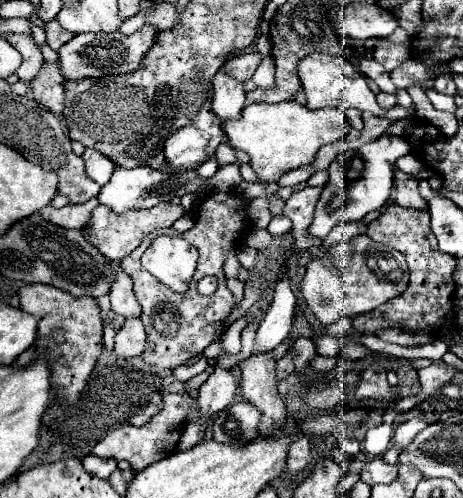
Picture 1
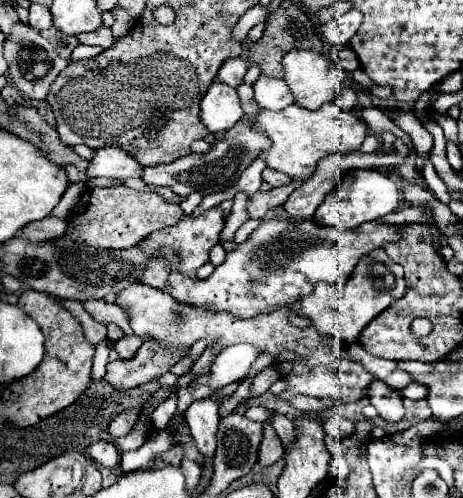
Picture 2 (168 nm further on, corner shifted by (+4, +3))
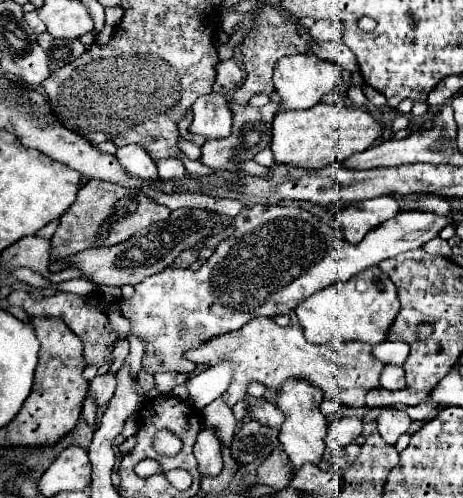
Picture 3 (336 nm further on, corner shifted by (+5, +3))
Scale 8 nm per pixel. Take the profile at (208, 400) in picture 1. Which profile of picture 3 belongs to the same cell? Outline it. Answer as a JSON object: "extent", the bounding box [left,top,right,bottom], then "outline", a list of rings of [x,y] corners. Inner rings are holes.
{"extent":[193,427,223,475],"outline":[[[203,427],[201,433],[197,435],[197,443],[193,447],[193,455],[199,463],[201,475],[219,475],[223,469],[223,459],[221,459],[221,443],[215,435],[215,429]]]}

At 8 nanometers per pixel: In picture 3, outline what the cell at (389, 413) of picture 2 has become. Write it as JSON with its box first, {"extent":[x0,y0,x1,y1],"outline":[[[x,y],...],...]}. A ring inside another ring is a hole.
{"extent":[377,415,411,445],"outline":[[[379,415],[377,417],[377,431],[391,445],[397,443],[399,435],[407,433],[409,425],[411,425],[409,415]]]}

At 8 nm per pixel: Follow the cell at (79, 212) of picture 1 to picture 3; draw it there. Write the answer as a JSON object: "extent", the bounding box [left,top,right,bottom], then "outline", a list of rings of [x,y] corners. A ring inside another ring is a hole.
{"extent":[1,235,51,277],"outline":[[[27,235],[21,237],[17,243],[13,243],[11,247],[7,247],[1,253],[1,261],[9,267],[29,267],[37,273],[41,273],[43,277],[51,277],[49,273],[49,253],[51,253],[51,241],[43,239],[39,235]]]}

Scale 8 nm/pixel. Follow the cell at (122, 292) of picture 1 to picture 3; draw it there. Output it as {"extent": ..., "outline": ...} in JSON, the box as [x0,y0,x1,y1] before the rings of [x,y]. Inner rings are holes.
{"extent":[185,317,383,407],"outline":[[[257,317],[245,323],[239,331],[231,331],[225,335],[211,337],[201,343],[197,349],[189,349],[185,359],[201,365],[215,365],[215,361],[221,359],[233,359],[235,361],[235,375],[229,385],[229,391],[223,393],[223,399],[227,405],[235,405],[237,401],[247,395],[247,387],[253,381],[259,381],[267,385],[273,391],[279,391],[285,381],[289,379],[303,379],[315,387],[319,387],[325,395],[325,399],[331,399],[339,405],[351,405],[361,407],[365,405],[365,395],[371,389],[381,387],[381,371],[383,363],[371,357],[369,345],[361,341],[347,341],[341,349],[333,349],[333,345],[313,345],[305,339],[303,329],[289,325],[279,327],[269,317]]]}

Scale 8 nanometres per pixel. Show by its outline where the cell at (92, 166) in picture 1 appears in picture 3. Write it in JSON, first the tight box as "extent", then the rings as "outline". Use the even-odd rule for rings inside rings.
{"extent":[115,145,157,181],"outline":[[[127,145],[127,147],[119,147],[115,153],[117,161],[121,163],[121,167],[135,179],[141,181],[155,181],[157,175],[157,165],[153,163],[153,159],[139,147],[139,145]]]}

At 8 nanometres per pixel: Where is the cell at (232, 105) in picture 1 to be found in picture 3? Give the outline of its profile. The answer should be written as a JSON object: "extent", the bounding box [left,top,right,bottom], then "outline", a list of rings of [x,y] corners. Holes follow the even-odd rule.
{"extent":[189,91,231,139],"outline":[[[213,91],[195,101],[193,121],[189,125],[191,133],[203,135],[205,139],[221,139],[231,135],[231,109],[229,99],[221,91]]]}

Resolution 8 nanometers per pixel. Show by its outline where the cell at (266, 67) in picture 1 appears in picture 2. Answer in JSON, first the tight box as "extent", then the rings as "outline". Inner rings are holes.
{"extent":[252,77,294,109],"outline":[[[258,77],[258,81],[252,85],[254,87],[254,99],[262,109],[284,109],[294,103],[292,91],[282,79],[272,79],[272,77]]]}

